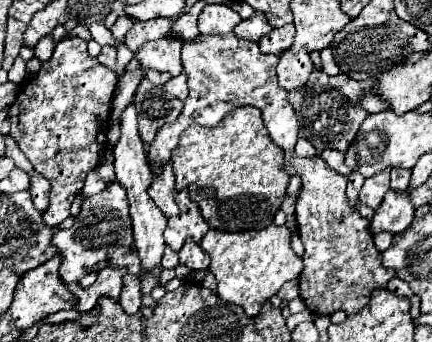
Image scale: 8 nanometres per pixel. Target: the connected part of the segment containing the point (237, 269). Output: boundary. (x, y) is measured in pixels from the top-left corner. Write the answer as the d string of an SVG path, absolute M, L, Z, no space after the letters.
M275 224L263 230L249 230L239 234L209 230L201 242L201 248L211 256L209 270L217 278L219 298L239 304L247 316L257 316L261 312L261 306L273 294L277 294L285 282L297 278L303 270L303 260L291 250L289 236L291 232L287 226Z

